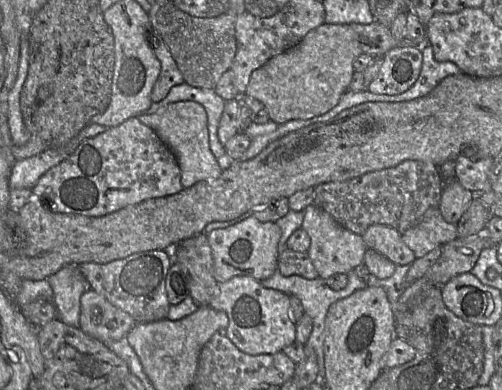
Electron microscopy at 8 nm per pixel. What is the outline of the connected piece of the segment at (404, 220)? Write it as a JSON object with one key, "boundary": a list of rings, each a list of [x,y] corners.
{"boundary":[[[405,160],[395,167],[368,172],[343,182],[319,184],[315,187],[313,203],[355,234],[363,236],[374,224],[390,226],[402,234],[417,225],[428,209],[439,207],[444,187],[436,165]]]}

